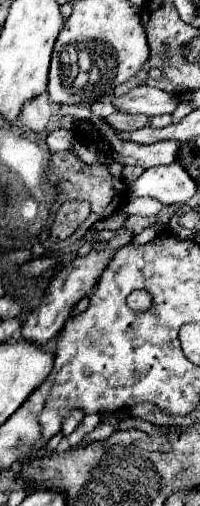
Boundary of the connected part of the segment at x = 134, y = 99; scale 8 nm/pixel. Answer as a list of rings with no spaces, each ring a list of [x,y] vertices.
[[[142,83],[130,89],[124,97],[110,97],[110,103],[116,107],[116,111],[144,113],[152,117],[162,113],[174,113],[174,109],[178,107],[178,97]]]

